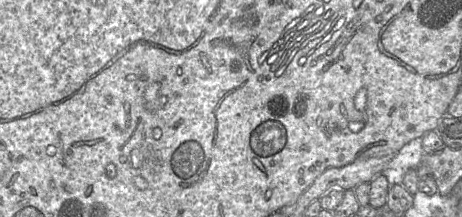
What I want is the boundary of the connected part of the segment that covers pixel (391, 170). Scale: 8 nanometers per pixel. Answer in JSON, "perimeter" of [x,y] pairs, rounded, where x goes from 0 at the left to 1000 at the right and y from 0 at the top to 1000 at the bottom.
{"perimeter":[[[898,636],[877,664],[842,742],[827,802],[838,820],[842,866],[870,848],[872,820],[887,779],[900,783],[920,710],[913,636]]]}

